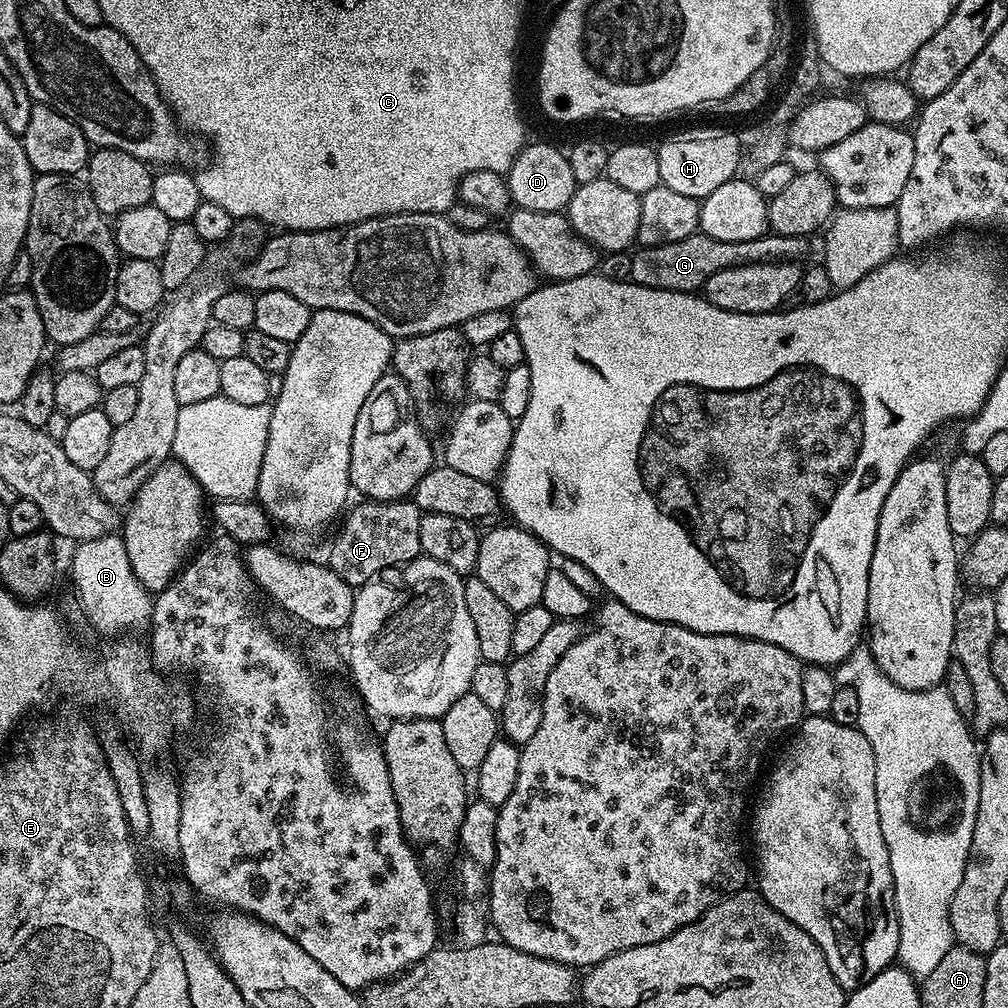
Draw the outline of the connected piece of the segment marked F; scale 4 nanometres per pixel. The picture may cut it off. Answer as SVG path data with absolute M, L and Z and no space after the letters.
M365 499L357 508L349 507L343 517L344 525L328 548L326 563L347 584L367 584L387 568L399 569L421 555L418 538L418 522L422 515L420 508L411 499L381 500Z

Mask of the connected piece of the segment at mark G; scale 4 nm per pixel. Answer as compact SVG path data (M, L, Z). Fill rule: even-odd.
M697 234L690 238L682 238L682 242L666 242L662 246L649 248L640 246L632 252L631 283L654 290L696 294L703 289L707 280L718 274L718 270L743 264L796 262L801 259L799 256L807 254L808 243L809 241L803 236L765 234L750 242L718 242L718 238Z

